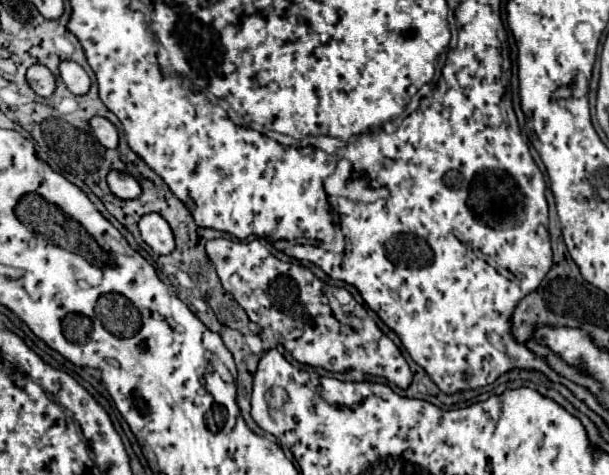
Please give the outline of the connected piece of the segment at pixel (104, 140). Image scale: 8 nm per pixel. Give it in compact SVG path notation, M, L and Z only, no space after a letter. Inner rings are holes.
M92 117L90 119L90 127L92 127L96 139L104 147L108 147L108 149L118 147L118 131L116 131L116 127L108 119L104 119L104 117Z

